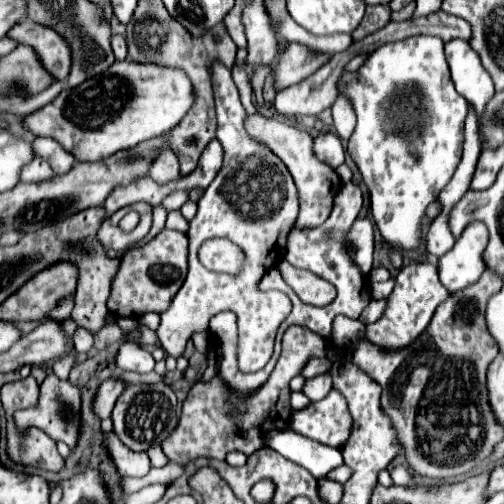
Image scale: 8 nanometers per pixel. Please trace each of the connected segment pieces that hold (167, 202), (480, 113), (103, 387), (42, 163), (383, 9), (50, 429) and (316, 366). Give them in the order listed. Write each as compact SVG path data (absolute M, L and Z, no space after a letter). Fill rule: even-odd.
M172 192L168 198L164 198L162 200L162 206L170 212L170 210L178 210L182 204L184 204L184 200L188 200L188 196L184 194L184 192Z
M464 40L446 42L446 60L450 64L452 82L456 90L476 108L478 126L484 124L484 112L488 100L494 96L494 84L476 52Z
M120 378L104 380L104 384L100 384L96 400L94 400L94 412L100 418L108 418L112 408L114 408L114 404L116 404L116 398L124 392L124 388L126 388L126 384Z
M34 158L22 170L22 182L44 182L44 180L52 180L54 176L56 172L52 172L52 168L48 168L48 162L40 158Z
M368 6L366 8L366 16L360 22L360 26L356 28L356 32L352 34L354 40L362 40L364 36L384 28L384 24L390 22L390 8L388 6Z
M46 376L46 380L40 384L40 398L34 408L18 410L14 414L16 426L24 431L28 426L35 426L44 430L52 440L62 440L66 442L72 450L78 446L78 436L80 436L80 424L82 424L82 398L80 398L80 388L74 386L70 380L60 380L58 376Z
M312 358L312 360L308 360L308 364L303 368L302 376L306 379L314 378L320 374L326 374L330 370L330 360L328 358Z

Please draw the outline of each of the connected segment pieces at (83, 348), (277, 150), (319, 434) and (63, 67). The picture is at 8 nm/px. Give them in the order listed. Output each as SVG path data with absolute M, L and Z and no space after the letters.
M78 328L78 332L76 332L76 352L88 354L90 348L92 348L92 334L84 328Z
M252 114L248 116L248 134L252 136L252 140L256 140L258 144L268 146L288 168L288 172L292 174L296 188L298 188L298 198L300 198L300 214L298 214L298 222L296 226L300 228L312 228L312 226L320 226L334 204L334 196L338 194L338 190L342 188L342 180L340 176L324 162L320 162L314 152L312 152L312 136L304 130L298 130L294 126L282 124L278 120L270 120L264 118L262 114Z
M332 390L320 402L310 404L304 410L296 412L294 430L306 438L340 448L350 436L352 418L346 408L346 400Z
M30 20L14 26L8 36L16 38L20 44L28 44L36 50L36 54L40 56L42 64L46 66L46 70L58 78L60 82L64 82L68 78L68 72L72 68L72 50L68 48L68 42L52 28L42 26L42 24L34 24Z

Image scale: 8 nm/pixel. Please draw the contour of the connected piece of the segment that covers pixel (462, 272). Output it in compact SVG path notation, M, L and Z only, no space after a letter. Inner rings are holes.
M472 222L456 240L454 248L438 260L440 282L450 294L468 288L480 280L484 272L484 244L488 242L488 230L482 222Z

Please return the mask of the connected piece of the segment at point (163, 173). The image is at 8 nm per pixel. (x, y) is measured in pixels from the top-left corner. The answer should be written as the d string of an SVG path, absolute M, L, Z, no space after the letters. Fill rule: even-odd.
M162 150L158 154L158 158L154 160L154 164L150 168L150 178L156 180L158 184L168 184L168 182L174 182L174 180L182 178L178 158L172 150Z

